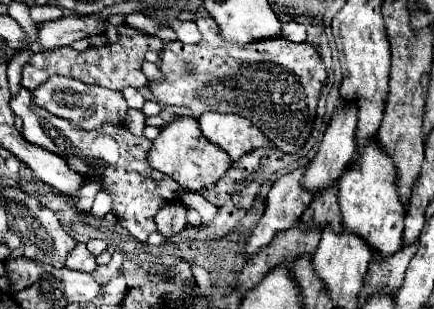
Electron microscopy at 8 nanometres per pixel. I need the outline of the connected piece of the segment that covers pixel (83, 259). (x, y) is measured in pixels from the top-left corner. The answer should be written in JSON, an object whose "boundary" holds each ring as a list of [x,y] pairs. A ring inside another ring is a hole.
{"boundary":[[[79,241],[79,243],[71,249],[71,253],[69,253],[67,259],[65,259],[65,265],[67,265],[69,269],[85,271],[85,273],[93,273],[93,269],[97,267],[97,265],[95,265],[95,257],[91,255],[91,251],[85,247],[83,241]]]}

